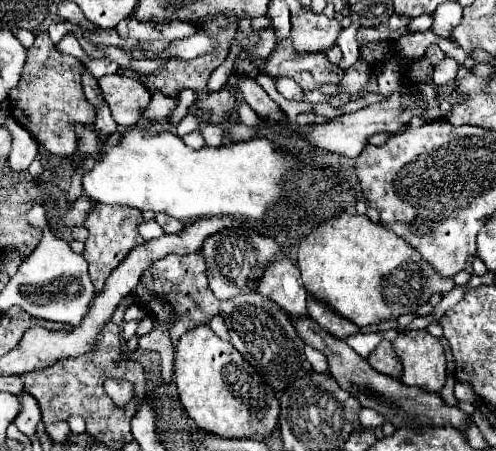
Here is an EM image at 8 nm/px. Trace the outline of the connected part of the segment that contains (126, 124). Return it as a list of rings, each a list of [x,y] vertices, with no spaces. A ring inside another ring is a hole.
[[[114,73],[102,77],[98,85],[120,129],[132,129],[144,117],[152,95],[146,91],[148,87],[142,85],[142,81],[124,73]]]

